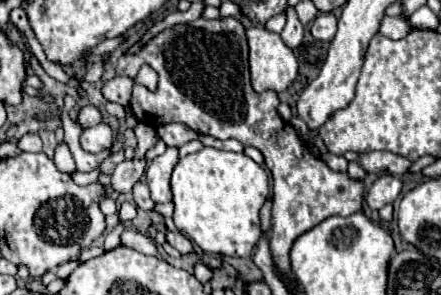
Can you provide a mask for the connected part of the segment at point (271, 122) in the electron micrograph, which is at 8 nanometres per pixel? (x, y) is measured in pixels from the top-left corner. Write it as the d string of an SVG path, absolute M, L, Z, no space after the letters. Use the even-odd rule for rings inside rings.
M199 18L189 24L177 24L171 26L157 36L153 36L147 44L141 46L137 52L127 52L119 58L117 64L117 74L119 76L129 76L135 78L139 68L143 64L149 64L157 74L157 90L149 90L141 84L133 86L133 96L131 96L131 110L137 116L139 122L145 124L167 124L167 122L181 122L189 126L191 130L199 134L209 134L219 140L235 138L243 146L255 146L261 150L265 156L265 164L271 170L273 176L273 208L271 208L271 232L269 232L269 246L273 252L275 264L281 268L281 272L291 274L291 264L289 264L289 250L293 242L323 222L325 218L339 214L339 216L351 216L361 210L363 204L363 194L365 194L365 184L363 180L351 180L343 172L333 172L323 160L315 158L309 150L309 146L303 142L303 138L295 132L291 124L287 124L279 116L277 107L280 104L277 93L267 90L257 93L251 88L249 82L249 60L247 60L247 38L245 38L245 28L237 18L219 18L219 20L205 20Z

